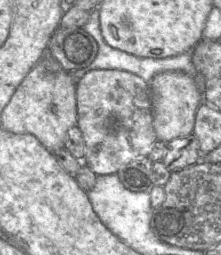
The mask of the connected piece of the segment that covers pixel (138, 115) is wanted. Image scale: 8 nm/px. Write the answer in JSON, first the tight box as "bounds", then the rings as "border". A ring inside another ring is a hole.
{"bounds":[76,69,157,176],"border":[[[96,69],[76,82],[77,126],[85,142],[83,164],[97,176],[116,174],[126,164],[147,157],[157,141],[149,83],[118,69]]]}

